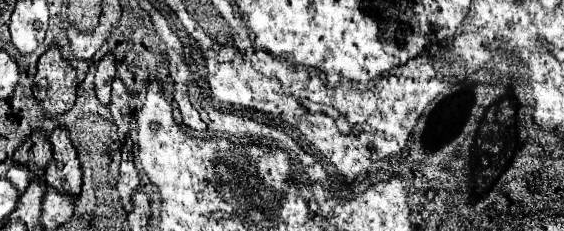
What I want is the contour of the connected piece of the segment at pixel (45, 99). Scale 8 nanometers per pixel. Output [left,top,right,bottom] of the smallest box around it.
[34,46,78,114]

